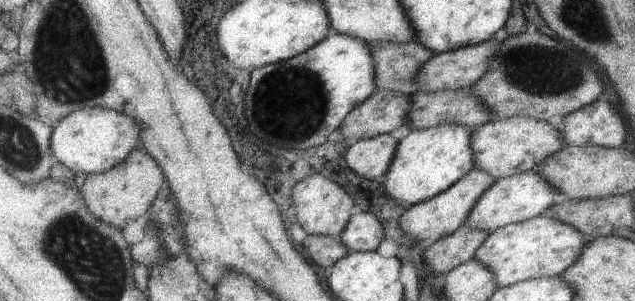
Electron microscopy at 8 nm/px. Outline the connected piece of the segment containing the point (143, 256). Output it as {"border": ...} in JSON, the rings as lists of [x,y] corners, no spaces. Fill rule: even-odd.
{"border":[[[148,220],[144,227],[144,238],[132,245],[134,261],[143,265],[163,265],[171,259],[171,253],[161,237],[161,229],[157,223]]]}

